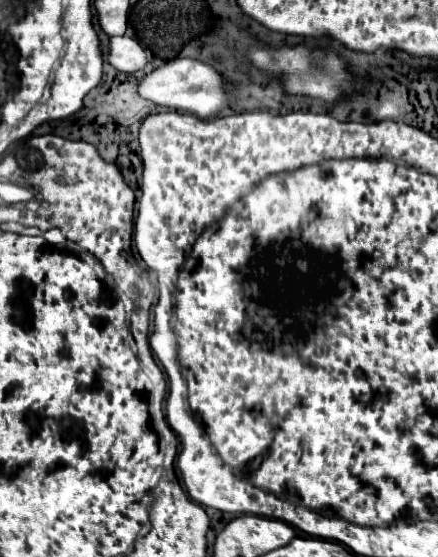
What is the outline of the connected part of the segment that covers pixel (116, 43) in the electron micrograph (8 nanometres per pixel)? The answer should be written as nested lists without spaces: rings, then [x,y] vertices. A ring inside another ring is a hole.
[[[111,37],[109,47],[109,63],[123,71],[123,73],[135,73],[141,71],[147,65],[147,55],[139,41],[131,37]]]

